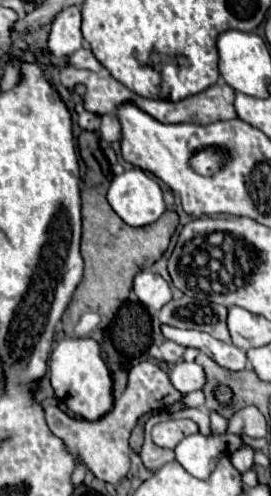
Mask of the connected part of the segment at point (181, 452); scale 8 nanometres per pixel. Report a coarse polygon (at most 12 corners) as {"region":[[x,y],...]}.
{"region":[[234,434],[186,436],[176,460],[196,478],[214,470],[222,452],[242,446]]}

